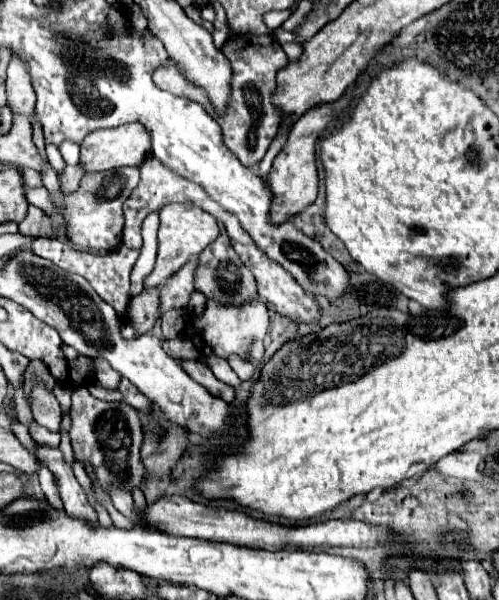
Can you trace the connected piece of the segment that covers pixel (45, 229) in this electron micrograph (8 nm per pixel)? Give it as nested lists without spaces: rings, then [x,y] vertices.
[[[34,205],[28,207],[28,213],[24,221],[18,225],[18,229],[24,235],[36,235],[36,237],[50,235],[56,231],[56,227],[52,225],[52,219],[40,207],[34,207]]]

